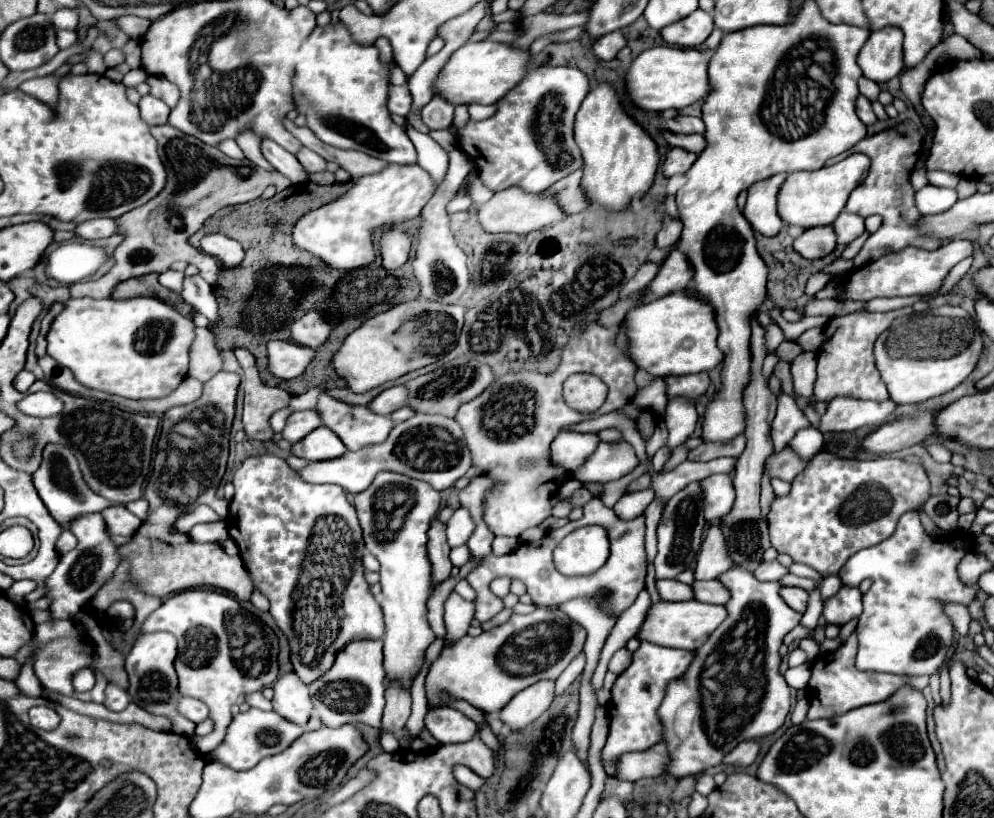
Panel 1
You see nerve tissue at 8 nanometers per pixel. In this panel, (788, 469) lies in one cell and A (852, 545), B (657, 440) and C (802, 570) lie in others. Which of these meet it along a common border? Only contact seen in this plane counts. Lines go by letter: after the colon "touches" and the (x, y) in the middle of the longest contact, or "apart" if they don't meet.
A: touches (799, 472)
B: apart
C: apart

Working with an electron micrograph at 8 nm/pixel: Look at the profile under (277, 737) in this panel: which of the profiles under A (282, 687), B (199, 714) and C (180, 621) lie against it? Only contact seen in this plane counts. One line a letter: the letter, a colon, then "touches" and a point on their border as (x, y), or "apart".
A: touches (288, 719)
B: apart
C: touches (223, 738)

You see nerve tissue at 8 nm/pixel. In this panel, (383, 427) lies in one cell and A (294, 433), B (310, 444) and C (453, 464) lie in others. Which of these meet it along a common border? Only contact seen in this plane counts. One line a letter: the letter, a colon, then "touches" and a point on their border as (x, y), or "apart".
A: touches (318, 417)
B: touches (336, 436)
C: touches (372, 444)

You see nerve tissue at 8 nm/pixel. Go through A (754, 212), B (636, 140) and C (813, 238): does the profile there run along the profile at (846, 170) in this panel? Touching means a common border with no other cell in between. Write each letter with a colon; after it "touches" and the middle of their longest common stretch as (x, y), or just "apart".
A: touches (776, 202)
B: apart
C: touches (815, 226)

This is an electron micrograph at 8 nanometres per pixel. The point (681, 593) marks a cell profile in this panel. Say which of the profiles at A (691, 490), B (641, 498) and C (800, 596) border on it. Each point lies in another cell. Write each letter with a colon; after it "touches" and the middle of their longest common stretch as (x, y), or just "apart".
A: touches (665, 578)
B: apart
C: apart

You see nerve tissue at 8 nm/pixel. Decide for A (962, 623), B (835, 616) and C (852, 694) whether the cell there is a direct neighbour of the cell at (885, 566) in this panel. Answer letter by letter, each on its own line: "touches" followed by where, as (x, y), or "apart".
A: touches (947, 614)
B: touches (862, 605)
C: touches (879, 671)

